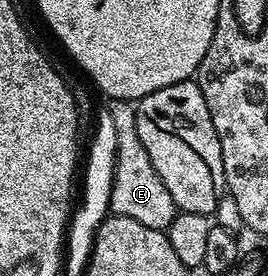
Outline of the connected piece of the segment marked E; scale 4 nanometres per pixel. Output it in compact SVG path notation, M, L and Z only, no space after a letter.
M115 100L109 102L108 108L116 127L115 173L109 212L115 217L136 219L136 223L144 223L144 227L165 231L172 223L176 206L172 195L168 195L168 187L164 187L164 179L156 175L148 151L144 151L144 143L140 143L140 135L136 135L136 108L129 101Z

